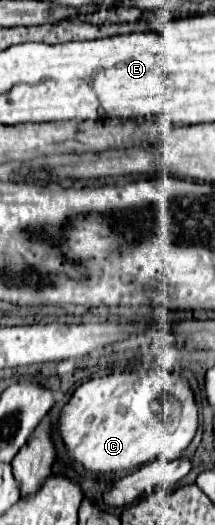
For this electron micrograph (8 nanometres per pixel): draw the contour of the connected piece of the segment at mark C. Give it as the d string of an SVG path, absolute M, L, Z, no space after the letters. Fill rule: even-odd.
M143 371L113 373L109 377L89 379L87 383L75 389L67 405L61 409L57 431L67 449L67 457L83 465L85 471L95 475L129 471L155 459L167 459L167 461L179 459L197 431L197 405L193 399L193 391L179 375L165 375L155 371L153 373L143 373ZM169 399L179 403L177 415L175 415L175 409L171 409Z

